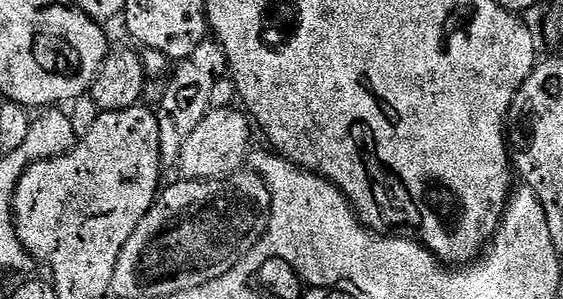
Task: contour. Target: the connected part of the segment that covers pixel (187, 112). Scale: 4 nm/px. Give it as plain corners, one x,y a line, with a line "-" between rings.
205,39
185,60
180,61
175,69
167,78
168,90
160,101
160,109
155,110
160,140
160,164
165,170
175,170
179,166
183,144
213,108
212,96
216,93
216,84
223,76
227,76
228,60
219,41

